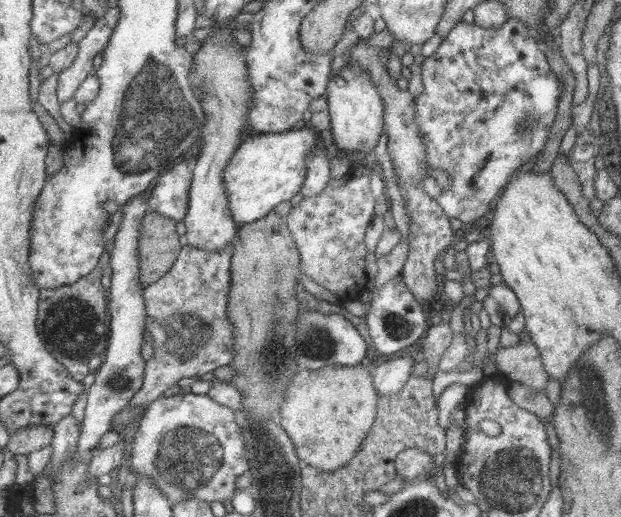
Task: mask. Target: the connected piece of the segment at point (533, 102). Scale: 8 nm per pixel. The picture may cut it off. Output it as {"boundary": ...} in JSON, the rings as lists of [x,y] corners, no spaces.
{"boundary":[[[509,17],[502,26],[496,29],[484,29],[480,25],[476,25],[475,22],[467,23],[464,20],[458,21],[452,27],[450,33],[442,38],[438,49],[430,57],[425,57],[421,63],[421,77],[424,83],[424,92],[414,98],[414,105],[416,105],[414,121],[416,121],[416,125],[418,125],[420,133],[422,133],[424,145],[426,145],[426,155],[428,155],[426,156],[426,165],[432,169],[446,170],[452,176],[452,187],[442,189],[434,177],[426,174],[426,178],[422,180],[422,191],[430,198],[435,199],[448,217],[458,219],[467,227],[470,227],[475,220],[480,220],[490,209],[494,209],[496,198],[499,196],[502,188],[512,180],[516,171],[531,165],[536,157],[542,153],[551,127],[555,121],[562,85],[560,85],[558,75],[552,71],[552,67],[550,67],[544,51],[539,47],[539,41],[536,39],[536,31],[528,29],[522,21],[518,21],[514,17]]]}

